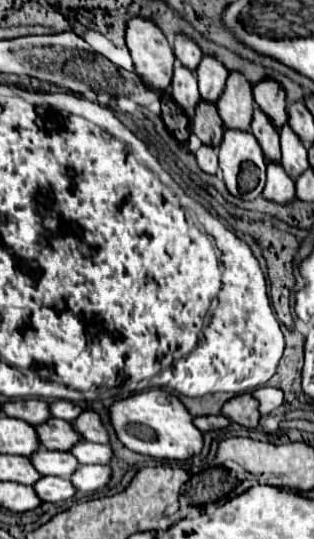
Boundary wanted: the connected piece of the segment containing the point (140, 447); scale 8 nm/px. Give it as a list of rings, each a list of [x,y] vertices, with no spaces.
[[[164,390],[138,392],[126,400],[112,404],[112,426],[126,448],[138,454],[164,458],[164,460],[188,460],[202,452],[204,432],[194,426],[194,416],[182,404],[182,400]]]

